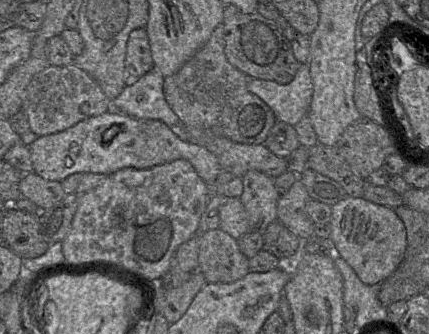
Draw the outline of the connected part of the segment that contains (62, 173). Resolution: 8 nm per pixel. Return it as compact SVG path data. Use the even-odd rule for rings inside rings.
M106 112L82 120L64 131L38 136L28 149L32 172L46 181L54 182L61 182L75 173L110 175L123 168L146 169L175 160L186 160L203 181L214 188L221 172L214 154L204 147L183 141L163 122L137 119L122 113ZM112 125L117 125L120 131L113 139L104 141L103 133Z

